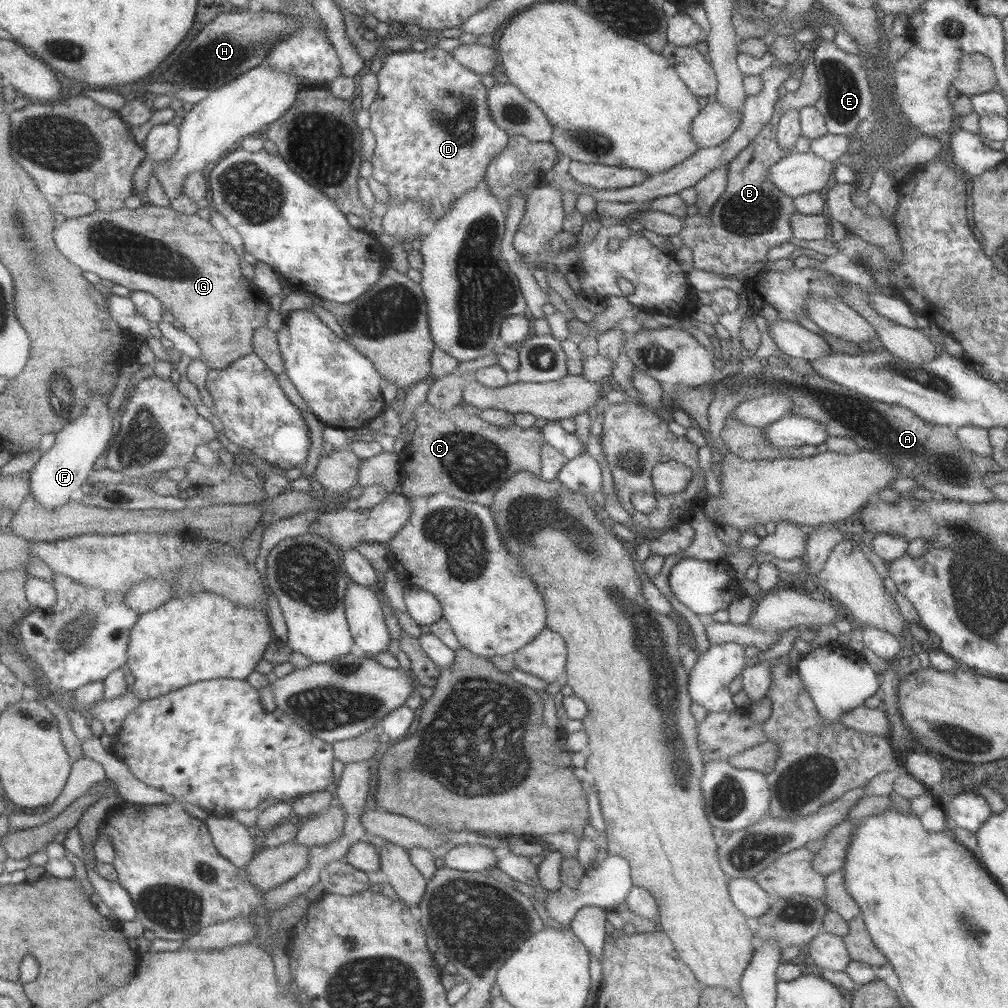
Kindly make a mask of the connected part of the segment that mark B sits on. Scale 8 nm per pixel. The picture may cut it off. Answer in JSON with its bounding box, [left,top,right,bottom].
[677,123,797,276]

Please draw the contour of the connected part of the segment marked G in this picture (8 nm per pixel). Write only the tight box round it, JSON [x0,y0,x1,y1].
[55,205,272,370]

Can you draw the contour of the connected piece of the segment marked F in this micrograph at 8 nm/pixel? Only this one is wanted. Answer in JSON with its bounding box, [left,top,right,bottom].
[30,391,115,510]

